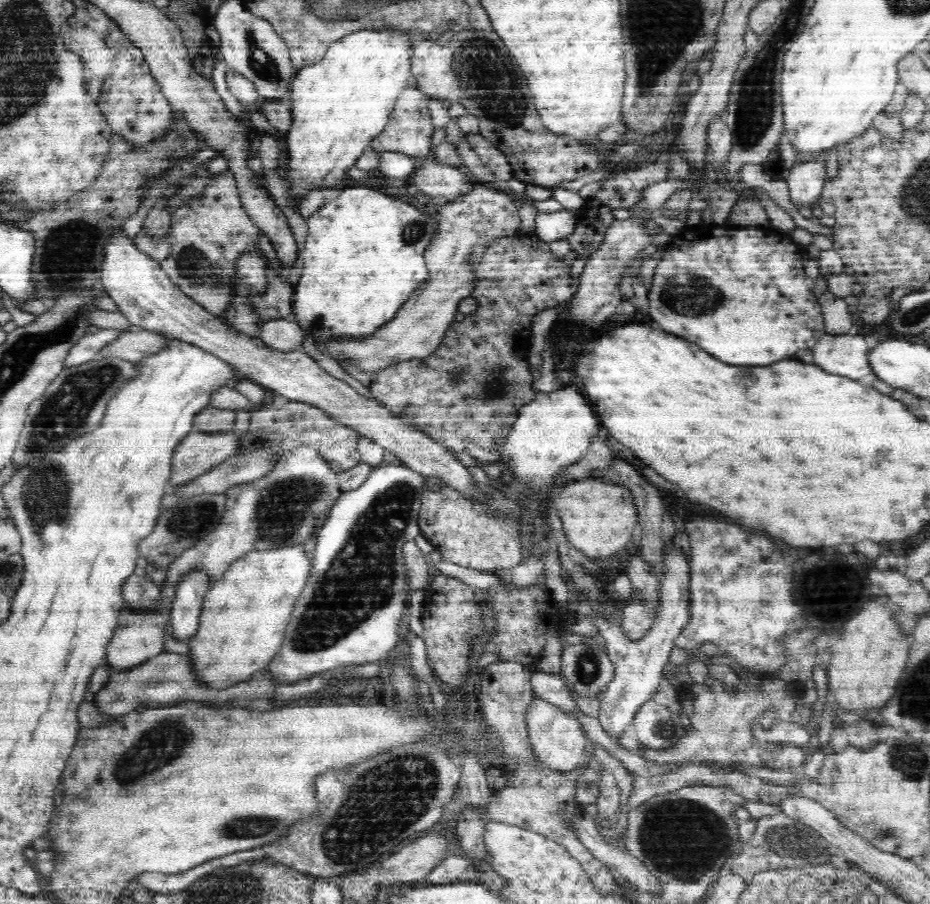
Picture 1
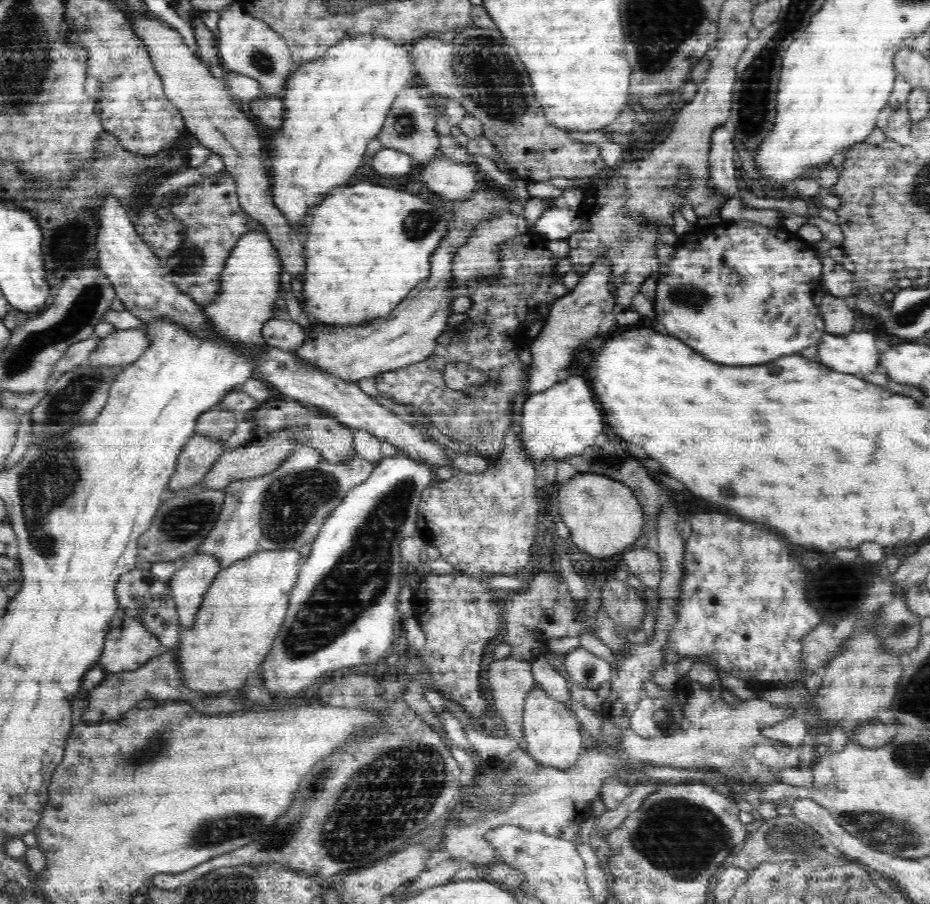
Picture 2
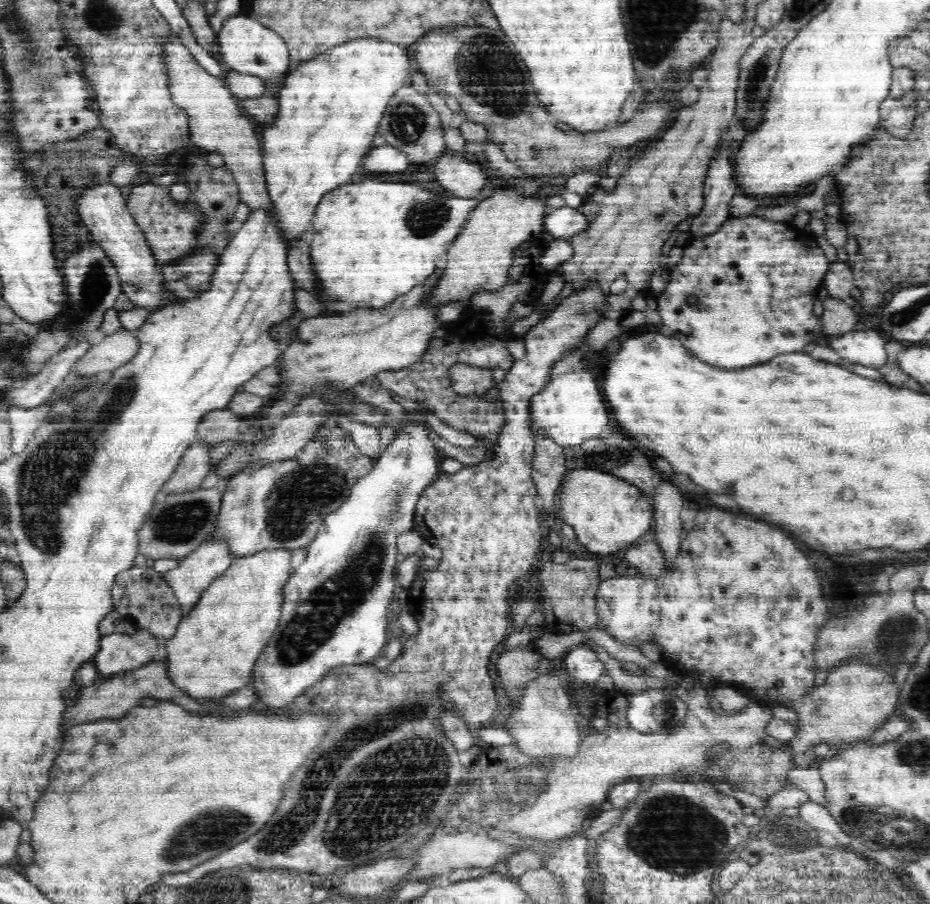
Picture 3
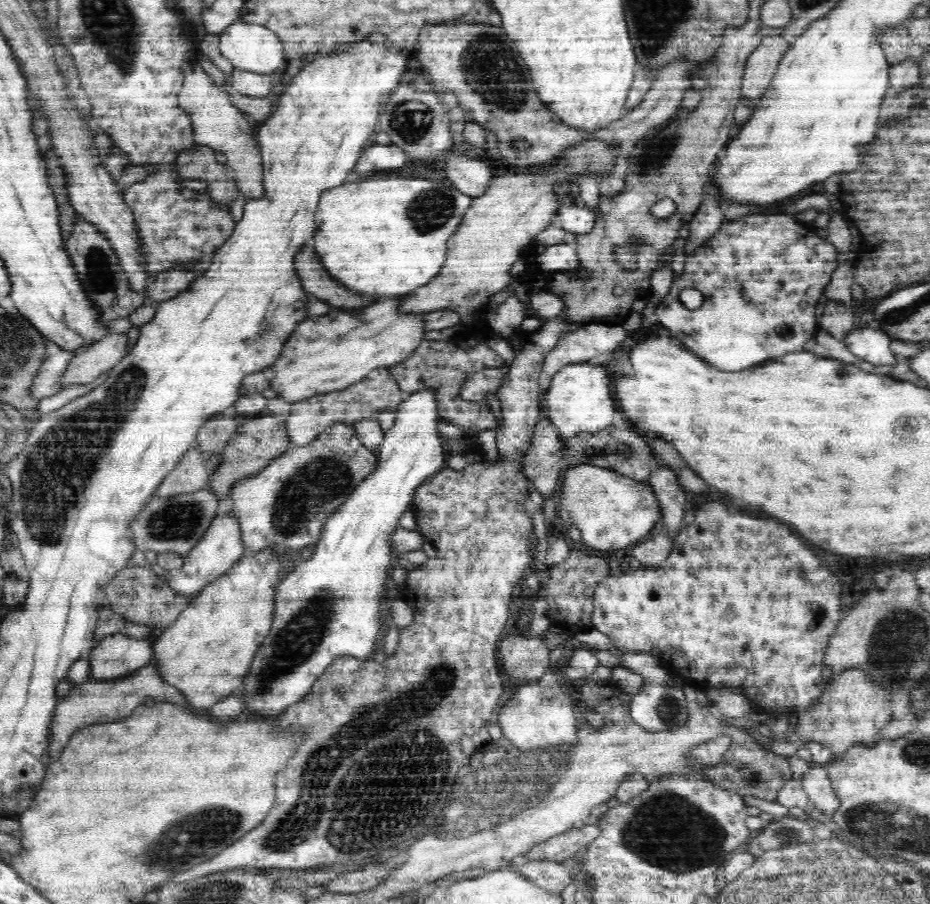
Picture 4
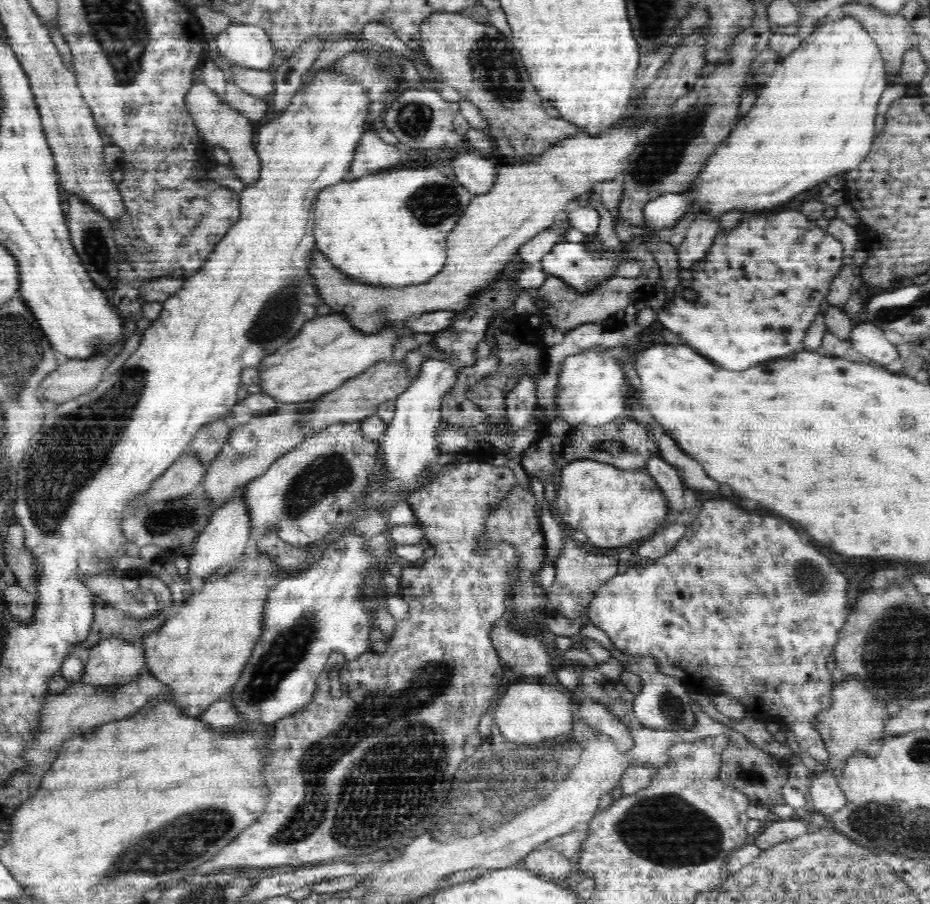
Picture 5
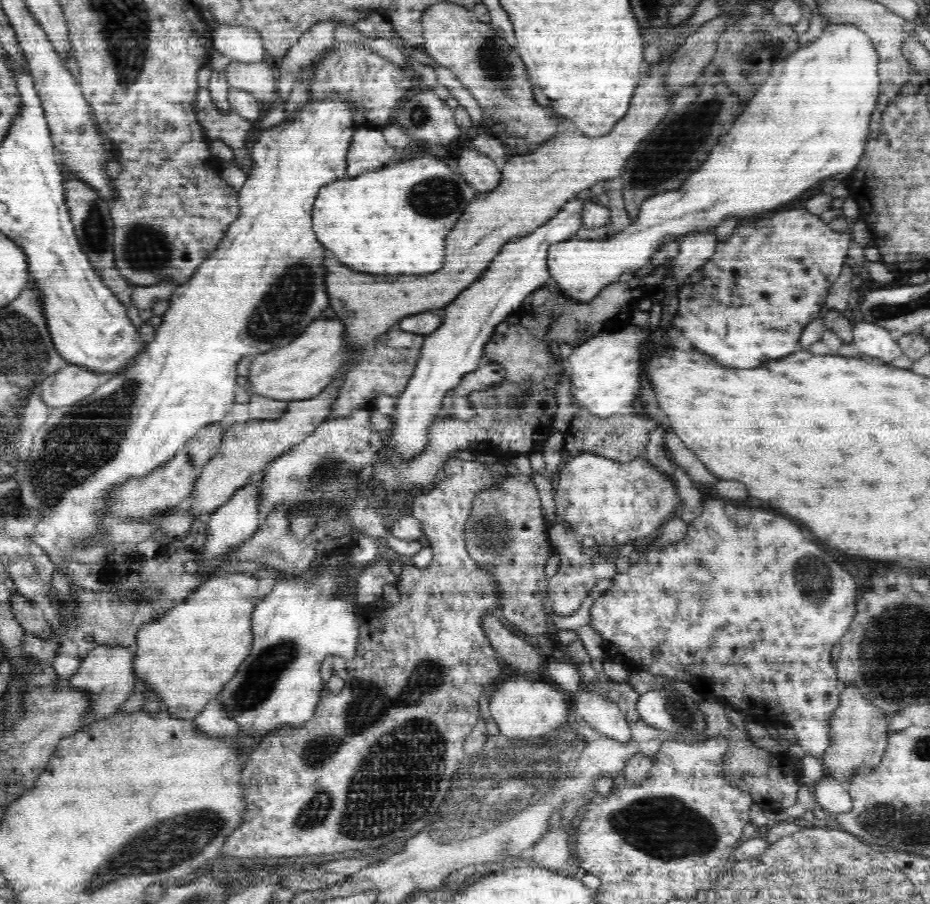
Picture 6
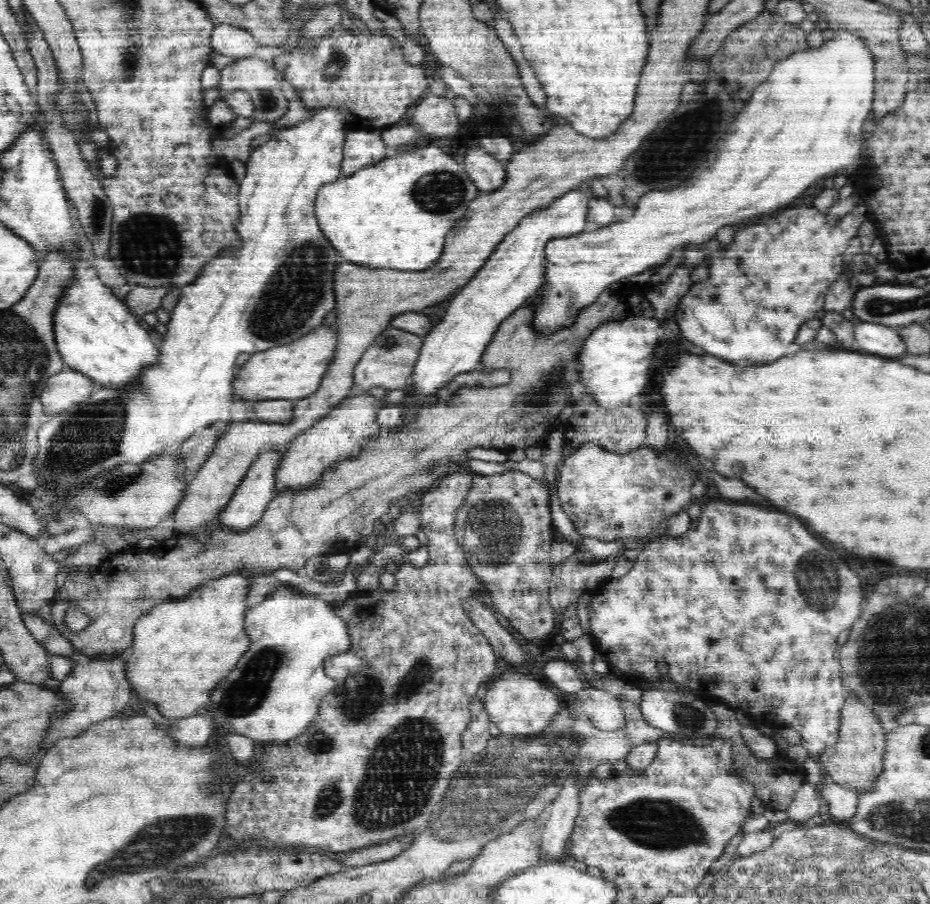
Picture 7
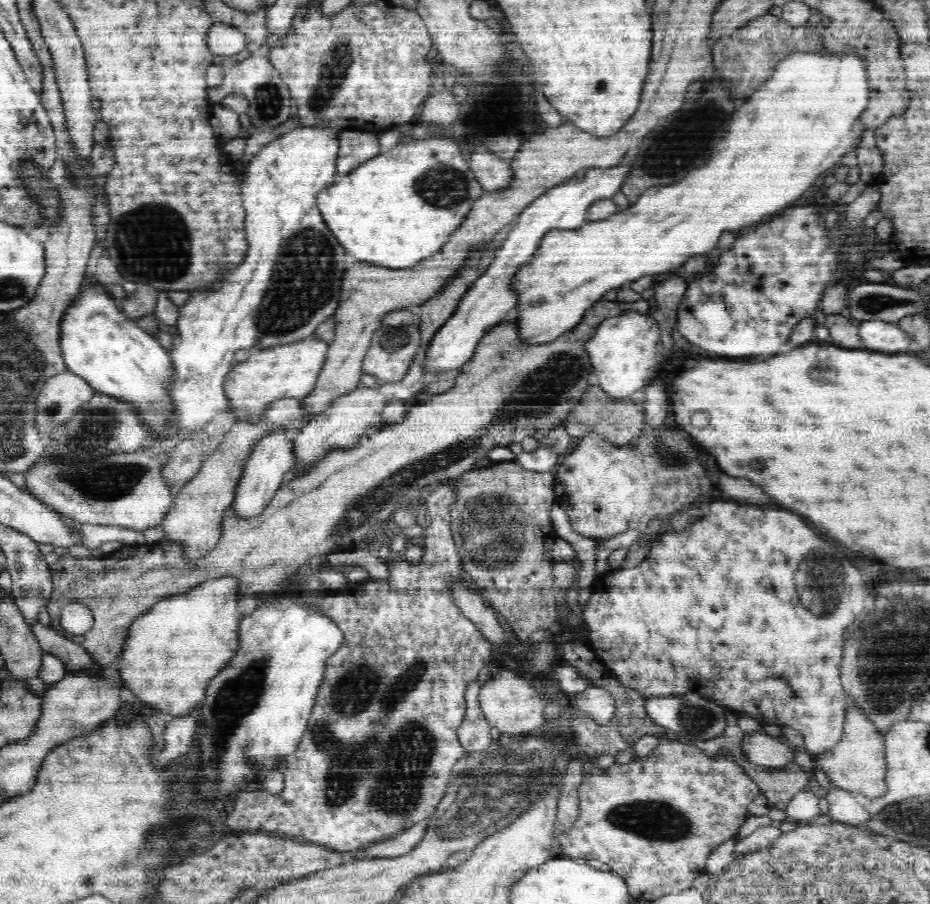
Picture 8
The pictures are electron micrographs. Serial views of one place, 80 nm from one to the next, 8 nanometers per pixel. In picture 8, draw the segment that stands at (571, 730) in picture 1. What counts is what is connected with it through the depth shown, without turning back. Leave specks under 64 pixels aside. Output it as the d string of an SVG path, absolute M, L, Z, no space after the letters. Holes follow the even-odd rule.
M502 670L496 678L488 680L484 686L481 686L479 703L490 727L497 728L500 733L507 735L530 733L535 729L544 728L552 716L542 693L528 680L516 676L508 670Z

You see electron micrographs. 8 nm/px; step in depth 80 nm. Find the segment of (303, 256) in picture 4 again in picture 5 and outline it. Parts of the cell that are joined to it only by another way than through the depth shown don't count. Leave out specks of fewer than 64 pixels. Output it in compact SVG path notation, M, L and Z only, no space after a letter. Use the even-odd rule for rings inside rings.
M609 128L608 132L592 136L578 131L570 138L554 142L554 146L543 151L536 162L514 166L502 164L492 188L470 201L450 231L446 263L428 282L402 287L370 286L340 272L322 252L314 249L314 258L309 258L309 273L316 282L317 293L321 295L323 304L346 316L354 329L362 333L376 333L394 323L400 325L420 313L464 311L470 303L470 296L476 290L482 291L490 286L490 282L506 270L506 264L524 242L554 224L556 214L564 212L568 200L596 189L596 182L616 178L616 174L622 171L622 162L634 152L634 148L636 132Z

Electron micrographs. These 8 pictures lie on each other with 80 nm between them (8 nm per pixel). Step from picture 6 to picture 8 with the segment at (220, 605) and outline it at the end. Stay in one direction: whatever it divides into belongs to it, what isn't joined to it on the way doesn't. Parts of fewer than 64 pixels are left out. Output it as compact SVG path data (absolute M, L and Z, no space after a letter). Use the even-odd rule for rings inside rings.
M230 577L204 582L188 595L158 602L148 613L132 622L127 631L115 663L124 686L140 700L156 706L160 712L170 714L169 718L190 714L206 696L206 686L210 684L210 678L218 674L218 666L222 666L222 662L230 658L230 650L234 650L234 638L237 638L238 626L243 618L237 608L236 580Z

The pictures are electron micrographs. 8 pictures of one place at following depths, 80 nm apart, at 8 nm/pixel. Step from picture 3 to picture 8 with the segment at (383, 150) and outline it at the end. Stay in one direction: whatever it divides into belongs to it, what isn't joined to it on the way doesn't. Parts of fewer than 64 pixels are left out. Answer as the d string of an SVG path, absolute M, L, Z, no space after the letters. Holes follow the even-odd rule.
M346 131L338 138L338 176L348 174L360 163L382 152L377 133Z

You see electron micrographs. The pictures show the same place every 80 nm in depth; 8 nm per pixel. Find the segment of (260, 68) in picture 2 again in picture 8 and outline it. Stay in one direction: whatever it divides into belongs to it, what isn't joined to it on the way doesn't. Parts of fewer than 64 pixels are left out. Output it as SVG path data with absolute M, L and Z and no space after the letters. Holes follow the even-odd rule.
M213 23L207 32L207 45L215 56L230 56L246 49L248 39L226 23Z

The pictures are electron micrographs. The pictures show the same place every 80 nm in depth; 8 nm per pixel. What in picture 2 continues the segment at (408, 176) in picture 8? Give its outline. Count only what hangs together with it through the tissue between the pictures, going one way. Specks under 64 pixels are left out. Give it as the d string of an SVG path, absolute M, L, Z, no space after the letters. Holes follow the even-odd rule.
M360 181L357 184L344 185L338 193L327 196L321 204L311 213L311 222L306 226L306 236L303 237L303 245L306 248L305 255L305 274L303 282L303 310L312 322L334 323L336 325L359 325L364 321L379 318L382 315L390 314L395 306L402 301L415 288L415 286L429 277L429 262L433 254L440 248L440 244L448 232L450 226L454 222L454 208L460 206L462 201L450 200L450 202L442 202L442 204L428 204L424 200L420 200L418 196L412 196L408 192L402 190L392 190L392 188L384 188L384 186L376 186L368 181Z

